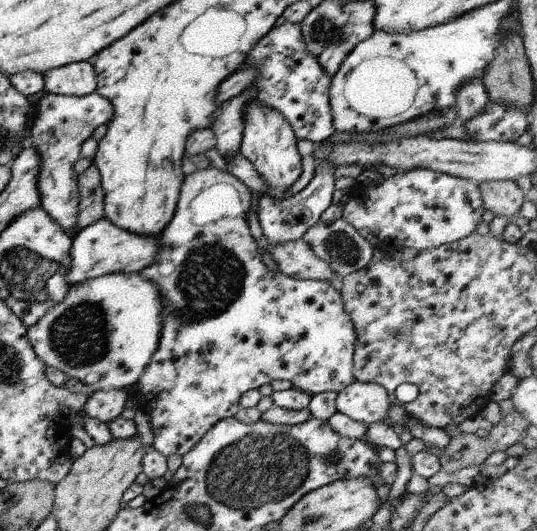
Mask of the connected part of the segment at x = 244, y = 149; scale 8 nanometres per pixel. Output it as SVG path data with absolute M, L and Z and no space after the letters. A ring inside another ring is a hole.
M249 101L243 109L243 119L244 133L240 153L253 163L267 185L265 195L281 200L302 174L302 157L296 147L298 140L289 123L277 111L269 110L262 104Z

